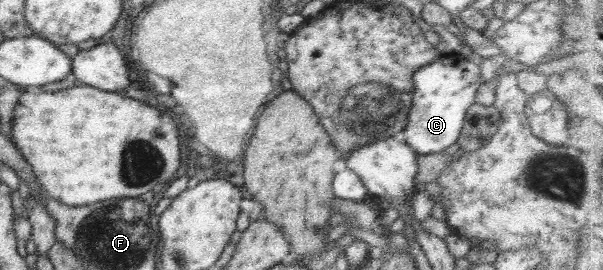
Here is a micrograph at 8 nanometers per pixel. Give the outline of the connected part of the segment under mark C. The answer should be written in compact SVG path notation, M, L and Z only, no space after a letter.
M459 54L442 55L441 61L416 69L412 82L412 107L408 112L406 128L400 132L400 138L418 154L441 153L457 143L466 112L470 105L476 103L476 93L484 83L480 65L475 65L473 61L468 61Z

